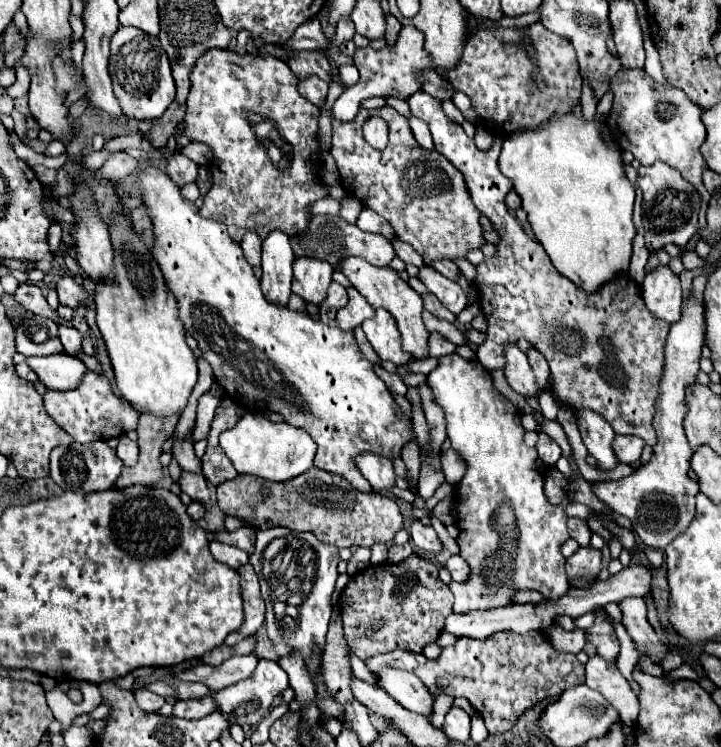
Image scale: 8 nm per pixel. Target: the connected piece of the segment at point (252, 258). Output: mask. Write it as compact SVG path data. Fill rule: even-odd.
M247 230L243 240L241 240L241 248L245 254L245 260L251 266L257 266L261 262L261 238L255 230Z

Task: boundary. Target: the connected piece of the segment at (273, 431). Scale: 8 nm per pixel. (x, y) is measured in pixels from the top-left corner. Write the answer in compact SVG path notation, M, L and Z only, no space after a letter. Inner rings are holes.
M247 412L235 428L223 432L219 436L219 446L239 474L253 474L271 482L287 482L307 472L313 466L313 456L317 448L313 438L303 428L291 426L287 422L271 422L255 412Z

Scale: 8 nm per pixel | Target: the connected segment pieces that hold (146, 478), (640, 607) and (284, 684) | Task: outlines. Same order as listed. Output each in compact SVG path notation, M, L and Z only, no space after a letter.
M141 414L139 418L139 462L131 468L123 468L117 488L127 488L131 484L143 484L143 486L153 486L163 478L163 466L159 462L161 456L161 446L163 442L173 434L177 420L155 420L155 416Z
M643 598L621 600L619 608L623 612L623 624L631 638L637 642L641 654L649 654L655 662L661 662L661 656L667 652L663 642L657 638L655 630L647 620L647 606Z
M263 658L263 660L259 660L255 672L247 680L241 680L237 684L231 684L231 686L219 690L215 694L215 702L221 710L221 714L227 716L227 720L231 724L255 726L255 724L261 722L261 718L271 708L271 702L275 700L275 696L279 696L287 688L289 688L289 680L287 680L287 674L283 672L283 668L279 668L279 664L275 660L265 660Z

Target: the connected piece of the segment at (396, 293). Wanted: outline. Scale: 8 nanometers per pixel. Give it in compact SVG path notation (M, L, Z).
M349 256L349 258L343 258L337 268L349 278L349 282L361 292L361 296L365 296L365 300L375 310L381 306L381 308L385 308L385 310L389 310L393 314L393 318L397 320L401 338L403 338L403 350L413 354L413 358L427 358L427 338L429 338L429 332L425 330L425 326L421 322L421 312L423 312L421 296L405 280L401 280L401 276L395 270L391 270L387 266L379 268L379 266L369 264L367 260Z

